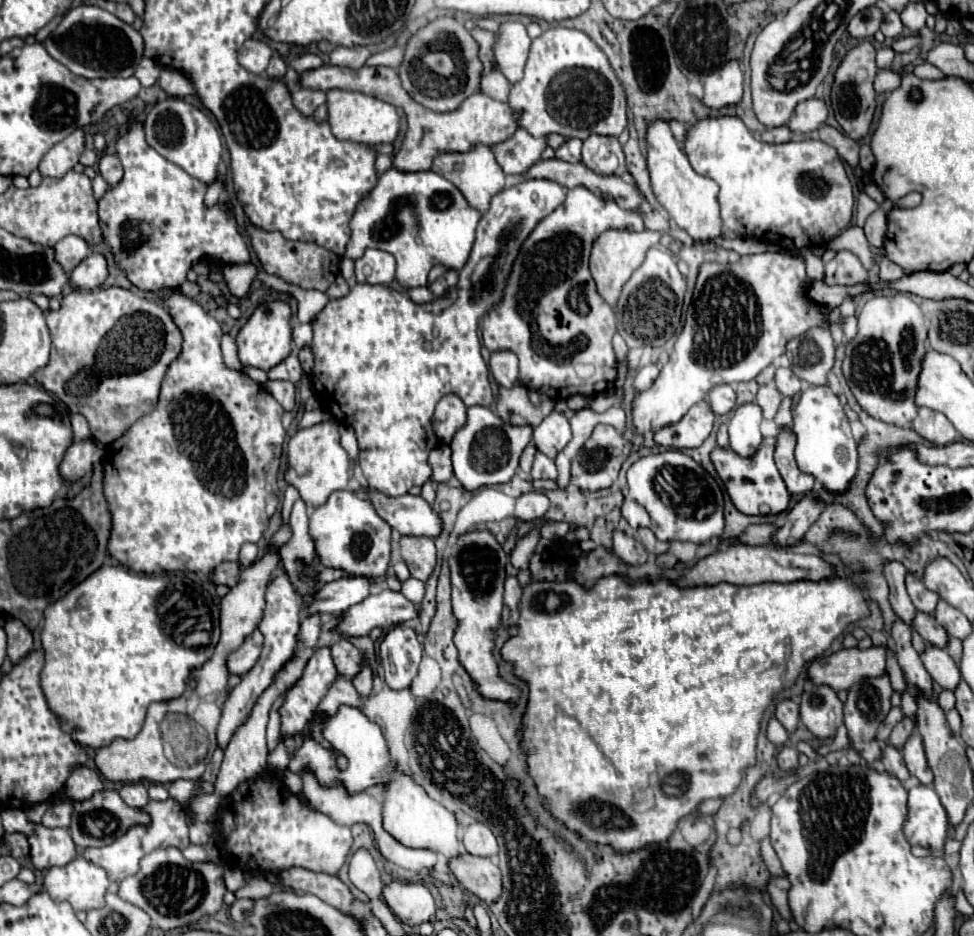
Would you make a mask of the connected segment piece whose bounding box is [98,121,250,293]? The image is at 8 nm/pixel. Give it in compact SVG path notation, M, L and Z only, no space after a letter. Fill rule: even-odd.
M134 121L124 135L116 141L118 157L124 165L124 177L122 181L112 187L100 201L98 201L98 217L102 227L102 239L110 247L118 267L126 273L126 277L144 291L158 293L160 289L178 289L186 281L186 273L192 269L196 261L216 263L216 265L244 265L250 263L250 249L240 233L240 225L234 215L234 207L230 201L226 201L226 207L220 203L206 207L204 195L208 185L190 177L184 169L174 165L172 161L166 161L158 151L154 151L146 139L144 139L144 127L142 123ZM126 223L138 223L140 229L140 241L134 247L126 245Z

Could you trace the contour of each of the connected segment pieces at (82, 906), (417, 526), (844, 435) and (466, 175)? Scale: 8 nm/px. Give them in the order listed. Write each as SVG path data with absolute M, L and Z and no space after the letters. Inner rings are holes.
M78 851L78 857L72 859L68 865L52 867L44 875L44 889L48 891L50 899L56 903L68 901L74 911L90 911L90 909L102 907L104 905L104 893L106 893L108 885L110 885L110 881L108 881L106 871L98 869L98 865L84 859L82 851Z
M360 487L374 505L376 513L396 531L402 535L426 535L436 537L440 533L440 519L432 511L432 507L416 495L402 495L402 497L388 497L376 489Z
M806 387L792 411L792 433L796 435L796 463L798 467L818 479L826 491L840 495L848 491L858 471L858 441L850 431L838 395L830 387Z
M478 145L460 155L460 161L456 161L454 169L444 173L444 177L448 177L448 181L462 191L470 207L480 213L484 213L490 205L490 199L504 189L504 173L498 169L492 151L486 145Z

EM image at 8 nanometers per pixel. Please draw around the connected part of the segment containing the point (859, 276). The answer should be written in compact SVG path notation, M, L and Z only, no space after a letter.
M838 251L838 255L826 263L826 285L854 285L868 283L868 271L852 251Z

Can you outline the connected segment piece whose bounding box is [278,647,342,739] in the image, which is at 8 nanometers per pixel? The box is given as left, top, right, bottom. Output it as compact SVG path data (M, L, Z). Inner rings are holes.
M320 647L314 651L314 655L310 657L302 677L286 691L286 697L284 697L284 703L282 707L278 709L280 713L280 739L286 739L286 737L298 737L302 733L302 729L306 727L308 719L314 715L318 703L324 699L324 695L328 693L328 689L334 685L334 681L342 677L332 661L332 653L330 653L330 647Z

